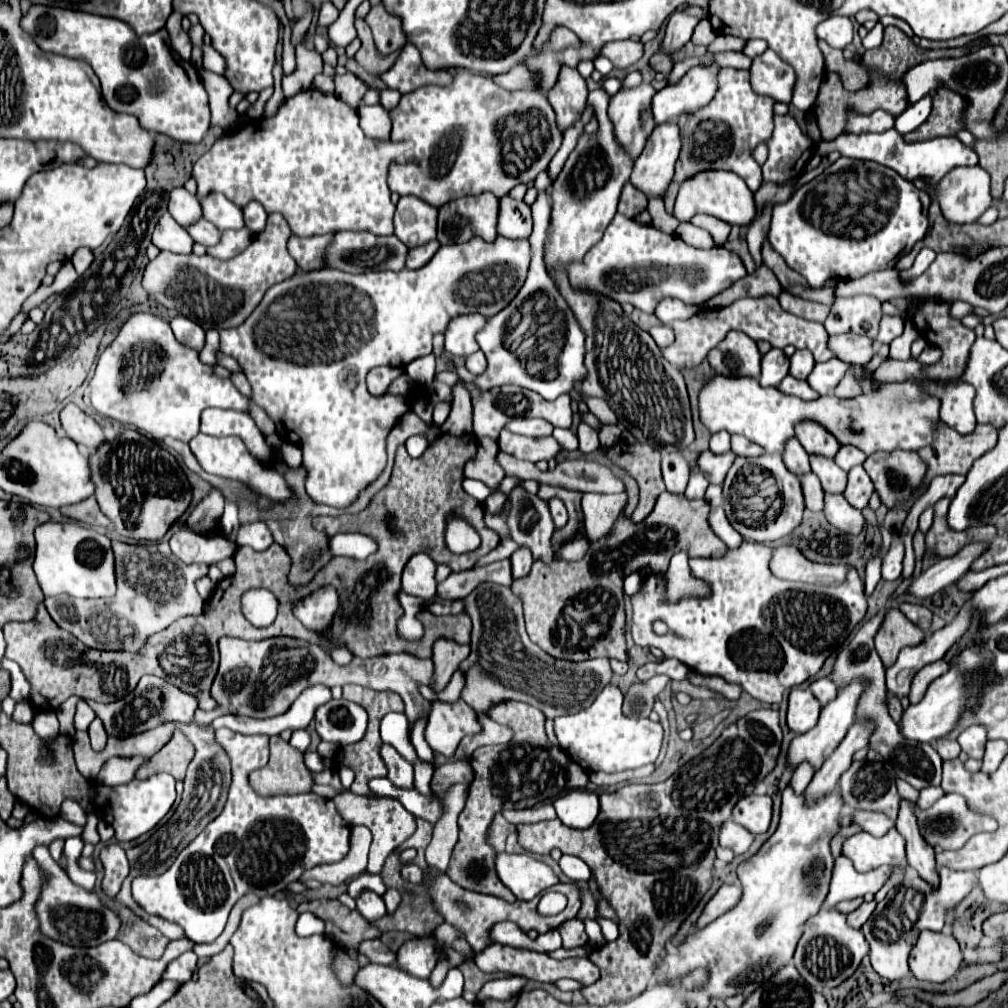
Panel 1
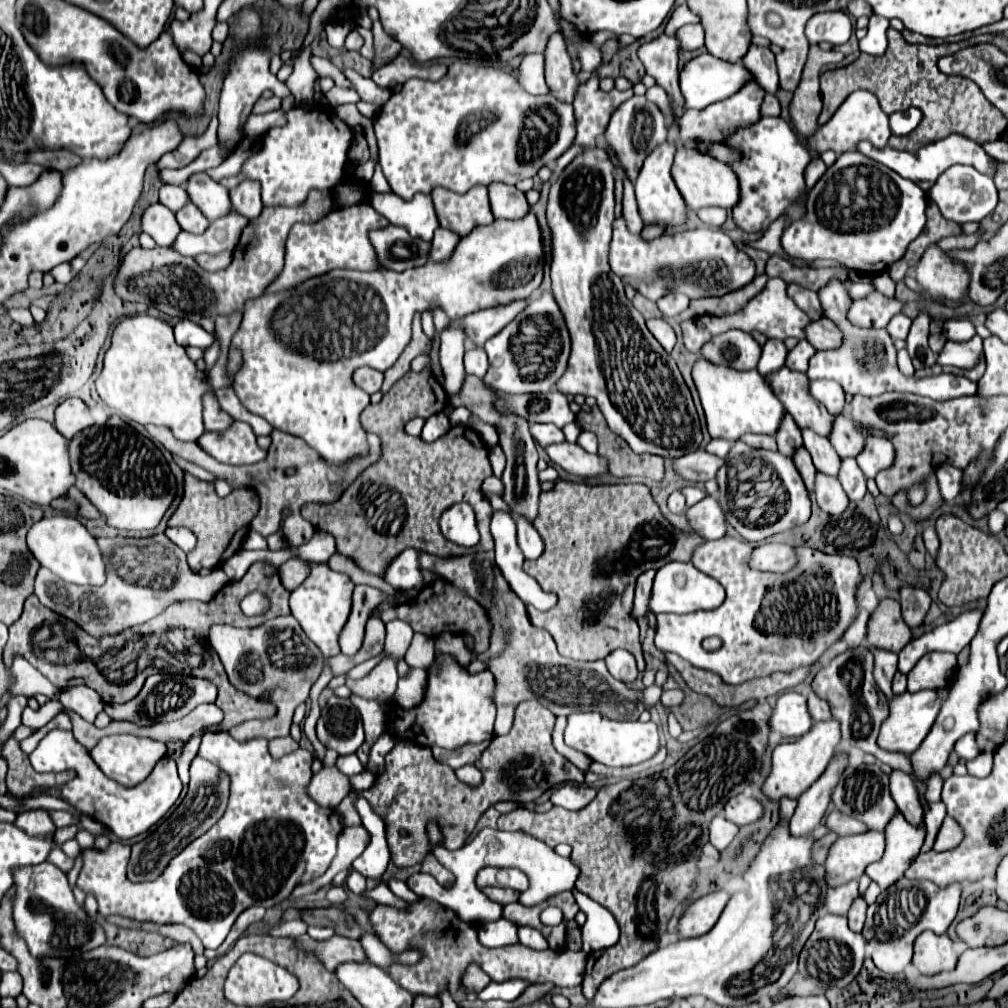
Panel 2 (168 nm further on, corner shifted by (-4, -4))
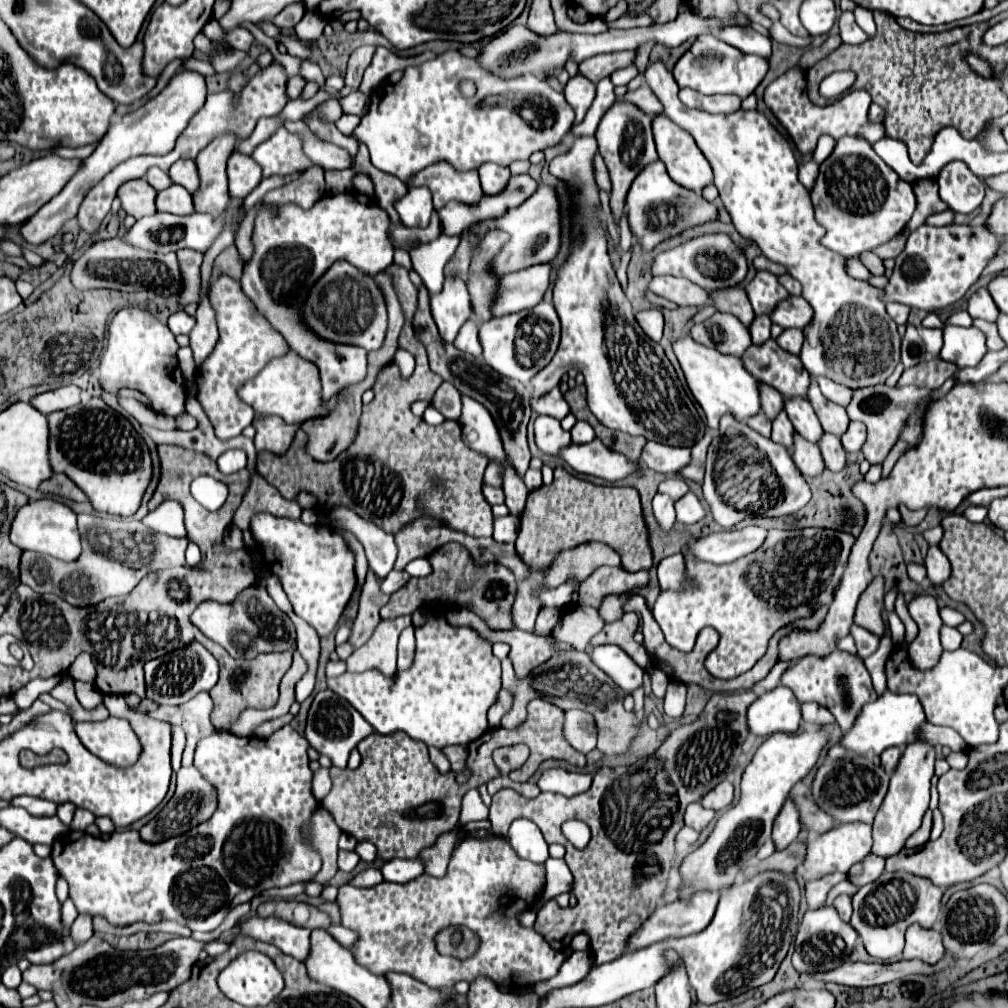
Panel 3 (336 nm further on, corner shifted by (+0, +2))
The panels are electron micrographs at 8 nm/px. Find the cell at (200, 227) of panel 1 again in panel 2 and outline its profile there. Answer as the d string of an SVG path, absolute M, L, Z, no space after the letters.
M194 204L184 206L178 214L178 224L182 226L182 230L192 232L192 234L204 234L204 230L210 226L210 222L204 218L204 214L200 214L200 210Z

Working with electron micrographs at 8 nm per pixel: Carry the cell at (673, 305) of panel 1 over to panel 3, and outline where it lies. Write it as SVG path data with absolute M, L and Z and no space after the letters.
M654 276L650 290L658 296L676 302L678 306L702 306L708 300L708 292L698 284L674 276Z

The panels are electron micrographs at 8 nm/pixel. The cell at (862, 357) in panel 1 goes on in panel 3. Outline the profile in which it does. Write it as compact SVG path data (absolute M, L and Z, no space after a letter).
M790 296L788 300L780 300L780 304L772 310L770 316L782 328L804 328L812 320L812 308L802 296Z

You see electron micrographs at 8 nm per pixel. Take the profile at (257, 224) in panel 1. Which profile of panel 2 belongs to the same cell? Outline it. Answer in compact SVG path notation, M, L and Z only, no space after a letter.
M242 182L238 184L232 192L230 192L230 198L232 198L232 206L238 214L242 214L244 218L252 220L252 218L258 218L260 216L260 210L264 208L262 206L262 200L260 200L260 184L258 182Z

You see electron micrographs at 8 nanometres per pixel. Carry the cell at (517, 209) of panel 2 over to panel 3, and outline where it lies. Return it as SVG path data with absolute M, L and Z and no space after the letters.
M482 164L478 168L478 174L480 174L482 190L488 194L498 194L500 190L504 190L510 178L510 170L498 164Z

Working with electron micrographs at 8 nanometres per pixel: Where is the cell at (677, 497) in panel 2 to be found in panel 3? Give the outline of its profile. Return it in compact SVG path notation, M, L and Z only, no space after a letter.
M656 494L654 502L652 502L652 510L654 510L654 516L656 516L656 522L658 522L660 530L666 534L672 528L674 520L676 520L674 500L664 496L664 494Z

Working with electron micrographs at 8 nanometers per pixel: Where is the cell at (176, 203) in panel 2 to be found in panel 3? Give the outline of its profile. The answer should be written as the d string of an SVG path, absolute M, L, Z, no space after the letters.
M150 168L144 178L146 178L148 184L150 184L152 188L156 188L156 190L164 190L164 188L168 188L168 186L172 184L170 176L168 176L164 170L160 170L160 168Z

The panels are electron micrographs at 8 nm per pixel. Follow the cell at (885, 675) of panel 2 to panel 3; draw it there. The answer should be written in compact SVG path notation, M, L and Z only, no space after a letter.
M852 626L850 628L850 636L854 638L856 642L856 648L858 648L858 656L860 658L866 658L870 656L876 648L878 648L878 636L874 636L872 632L868 632L866 628L860 628L860 626Z

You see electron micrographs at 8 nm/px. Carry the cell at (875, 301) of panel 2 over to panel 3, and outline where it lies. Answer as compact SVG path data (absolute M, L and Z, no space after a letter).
M920 226L906 242L906 248L896 258L894 272L884 288L884 302L900 302L922 310L940 310L958 302L966 290L980 278L988 260L996 256L1000 240L992 236L984 226Z

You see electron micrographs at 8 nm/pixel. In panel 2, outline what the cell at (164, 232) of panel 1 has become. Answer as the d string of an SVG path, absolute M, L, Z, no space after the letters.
M152 204L150 208L146 208L142 216L142 228L162 248L170 248L172 242L176 242L176 234L180 234L176 216L162 204Z

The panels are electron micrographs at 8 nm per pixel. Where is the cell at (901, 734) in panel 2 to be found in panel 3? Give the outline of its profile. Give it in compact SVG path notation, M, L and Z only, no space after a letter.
M886 690L878 700L864 704L864 710L860 710L860 716L856 718L856 724L840 738L840 746L844 746L846 750L852 750L856 754L880 754L882 750L890 748L890 746L900 746L904 748L914 730L926 722L924 718L924 710L922 704L918 700L918 696L914 694L894 694L890 690Z

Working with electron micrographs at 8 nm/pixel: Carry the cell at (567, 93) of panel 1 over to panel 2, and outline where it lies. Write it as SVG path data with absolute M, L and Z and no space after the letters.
M554 34L550 38L544 58L546 58L546 84L550 88L550 94L554 94L554 98L560 102L572 104L580 80L572 68L572 58L568 56L564 38L560 34Z

